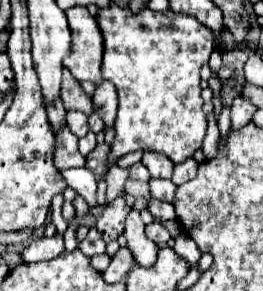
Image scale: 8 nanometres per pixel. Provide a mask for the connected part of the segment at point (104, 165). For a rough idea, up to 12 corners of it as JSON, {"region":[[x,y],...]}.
{"region":[[98,144],[86,156],[86,168],[96,176],[108,170],[108,144]]}

